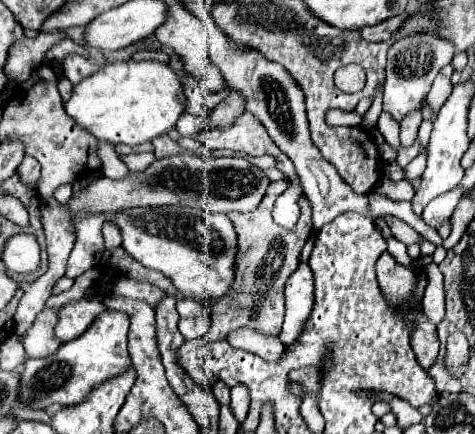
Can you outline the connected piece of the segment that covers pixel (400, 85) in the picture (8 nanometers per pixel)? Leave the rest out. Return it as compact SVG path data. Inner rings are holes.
M416 33L398 39L388 49L388 67L384 81L384 111L388 111L396 121L402 121L406 113L416 109L420 101L428 95L438 71L448 65L454 57L454 47L436 33Z

